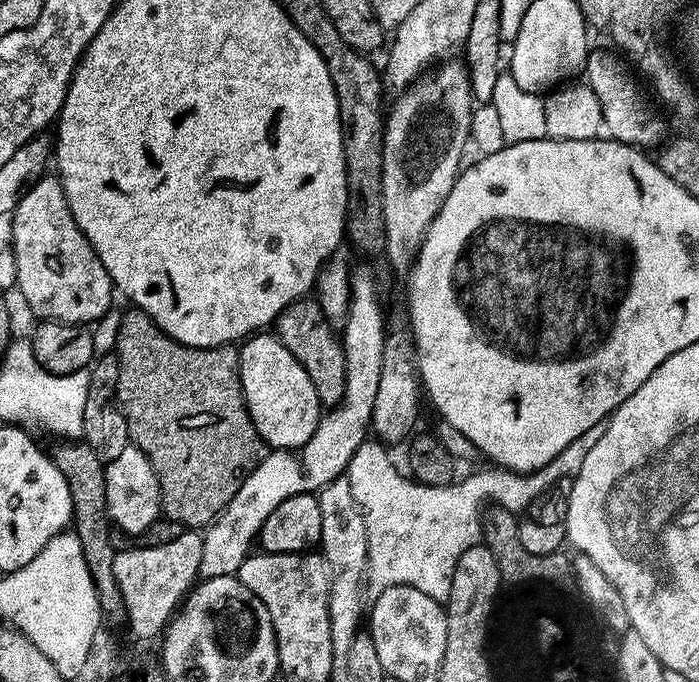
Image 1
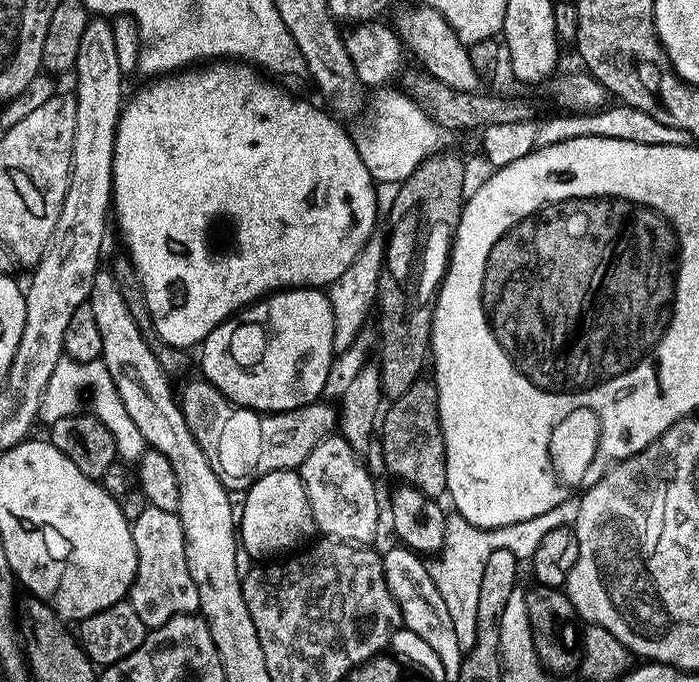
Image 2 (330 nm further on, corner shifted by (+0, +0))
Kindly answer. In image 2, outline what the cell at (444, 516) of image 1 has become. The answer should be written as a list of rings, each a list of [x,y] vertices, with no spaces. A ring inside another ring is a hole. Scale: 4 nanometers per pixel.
[[[573,498],[558,502],[558,506],[554,506],[554,510],[546,510],[546,514],[537,514],[535,518],[526,518],[526,522],[514,522],[501,528],[479,528],[461,516],[448,516],[444,547],[428,564],[428,572],[434,578],[434,586],[438,586],[438,594],[442,594],[442,602],[446,602],[446,610],[450,610],[450,622],[454,622],[454,634],[461,652],[471,650],[476,641],[478,598],[482,591],[482,574],[486,571],[490,554],[497,550],[510,550],[517,559],[530,560],[542,543],[542,537],[550,534],[550,530],[575,525],[579,509],[579,499]]]

